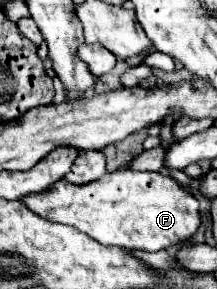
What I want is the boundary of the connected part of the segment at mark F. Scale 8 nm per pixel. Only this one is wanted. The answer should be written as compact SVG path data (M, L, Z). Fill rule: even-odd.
M107 172L85 186L59 180L47 192L27 194L21 202L49 222L73 226L103 246L121 246L127 250L171 250L191 238L201 224L195 196L181 188L169 174L161 172Z

